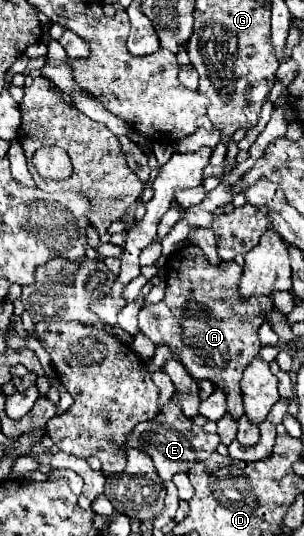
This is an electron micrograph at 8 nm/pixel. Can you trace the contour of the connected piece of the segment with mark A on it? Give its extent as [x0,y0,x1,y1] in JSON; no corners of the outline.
[139,246,273,420]

